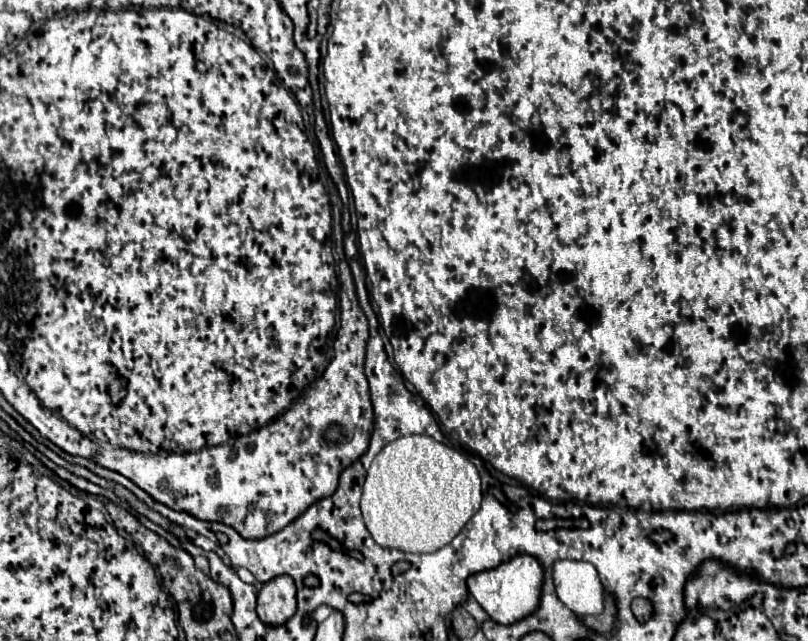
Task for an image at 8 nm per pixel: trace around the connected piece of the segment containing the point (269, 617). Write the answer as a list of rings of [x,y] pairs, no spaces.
[[[287,574],[265,582],[257,594],[257,614],[265,624],[285,624],[297,610],[295,584]]]

